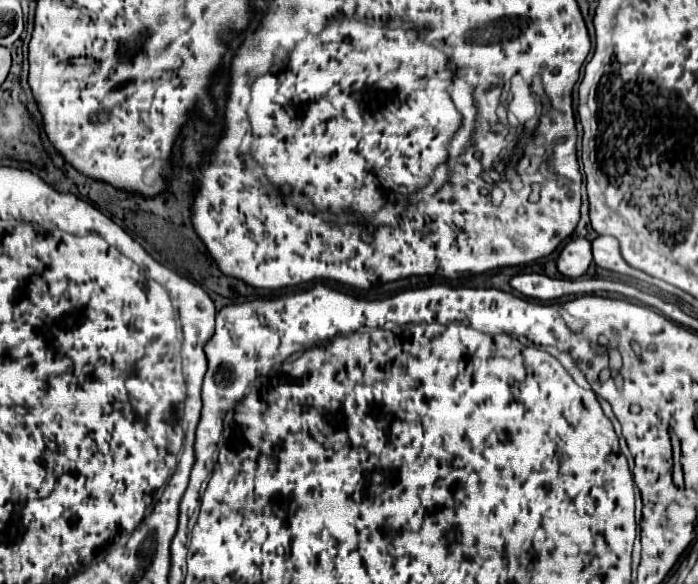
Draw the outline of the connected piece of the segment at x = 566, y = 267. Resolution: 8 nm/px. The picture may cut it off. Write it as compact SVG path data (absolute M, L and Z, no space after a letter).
M572 239L564 245L556 265L564 277L576 279L586 273L592 263L592 245L588 239Z

